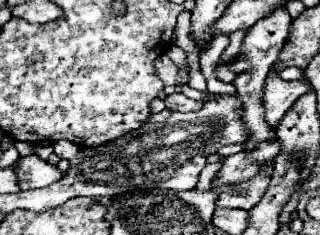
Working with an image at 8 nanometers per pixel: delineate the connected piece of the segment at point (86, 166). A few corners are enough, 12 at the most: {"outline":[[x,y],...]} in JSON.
{"outline":[[238,95],[104,147],[56,141],[72,197],[194,189],[206,157],[244,143]]}

